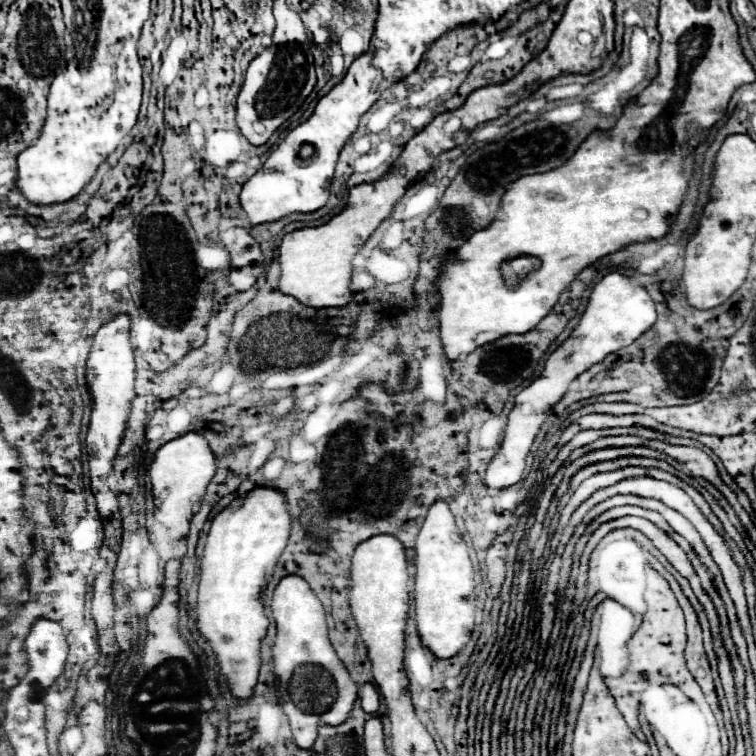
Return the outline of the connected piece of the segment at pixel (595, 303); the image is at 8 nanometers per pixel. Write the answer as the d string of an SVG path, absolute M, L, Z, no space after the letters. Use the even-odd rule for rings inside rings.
M621 273L605 275L595 285L589 297L587 309L579 325L573 329L571 337L559 349L551 353L551 357L544 365L543 375L517 395L515 407L509 413L503 445L499 447L499 453L493 457L493 461L487 467L487 475L485 475L487 487L503 489L503 487L519 483L523 477L525 459L535 441L535 435L539 433L539 427L545 423L547 413L551 413L551 407L555 407L555 403L565 395L571 379L587 371L591 365L601 363L609 353L615 353L631 345L639 335L643 335L647 329L653 327L655 319L657 319L655 303L643 287L633 285L631 279Z

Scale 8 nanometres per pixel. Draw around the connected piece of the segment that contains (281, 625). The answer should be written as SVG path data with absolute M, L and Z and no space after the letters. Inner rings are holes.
M285 575L279 585L273 591L271 601L271 615L277 625L277 639L273 645L273 671L277 675L277 695L283 705L285 715L289 717L291 729L293 729L293 741L301 749L311 749L317 739L317 729L321 725L341 725L357 699L357 685L349 677L349 671L337 657L329 637L327 637L327 621L325 621L325 609L321 601L315 597L309 583L299 575Z

